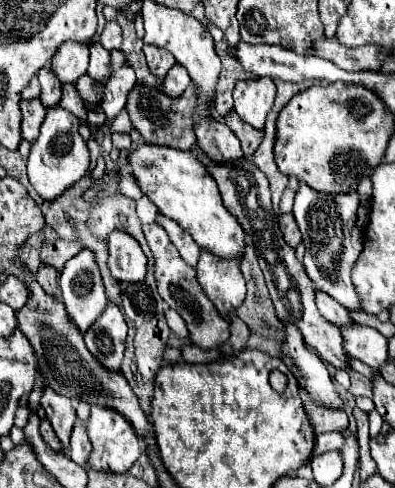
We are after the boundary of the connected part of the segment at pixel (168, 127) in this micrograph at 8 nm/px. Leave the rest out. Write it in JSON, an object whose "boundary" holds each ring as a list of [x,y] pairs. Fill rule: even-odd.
{"boundary":[[[140,81],[130,89],[128,99],[126,99],[126,111],[130,115],[132,127],[136,127],[146,143],[152,145],[168,145],[174,149],[182,149],[188,151],[192,147],[192,143],[196,141],[194,135],[194,121],[192,121],[192,111],[198,105],[198,97],[194,91],[194,85],[190,85],[182,97],[178,99],[168,99],[164,97],[158,89],[154,87],[146,87]]]}

